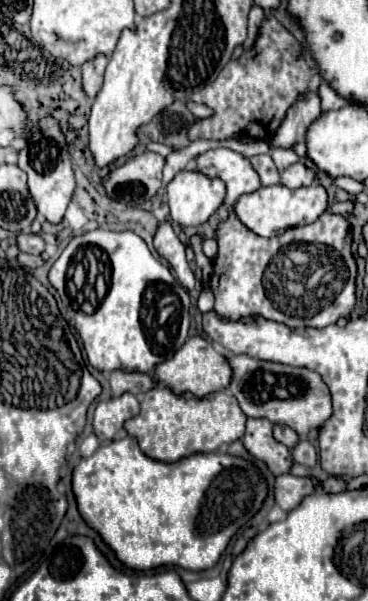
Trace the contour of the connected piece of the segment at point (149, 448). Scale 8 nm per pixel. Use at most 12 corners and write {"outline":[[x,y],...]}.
{"outline":[[144,393],[124,423],[150,459],[176,463],[244,435],[236,397]]}

